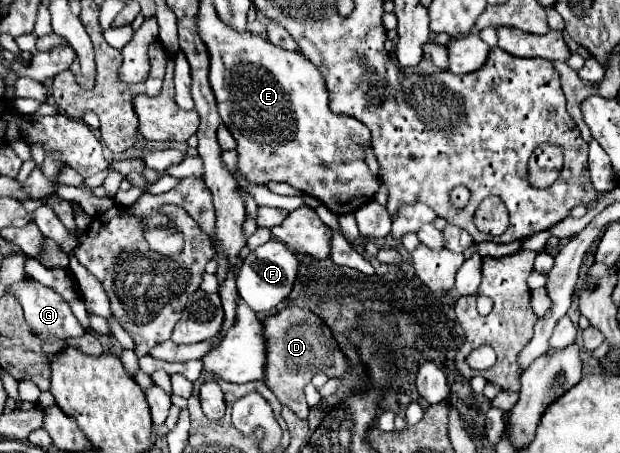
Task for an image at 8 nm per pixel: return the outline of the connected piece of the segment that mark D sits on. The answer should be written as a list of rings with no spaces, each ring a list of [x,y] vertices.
[[[286,307],[282,313],[270,315],[264,321],[264,327],[266,327],[266,341],[268,341],[264,383],[270,387],[270,391],[278,397],[282,405],[288,405],[290,409],[294,409],[298,415],[306,419],[310,409],[304,397],[304,387],[318,371],[326,373],[328,377],[342,377],[348,371],[346,357],[338,349],[330,329],[324,325],[322,331],[322,321],[308,309]]]

